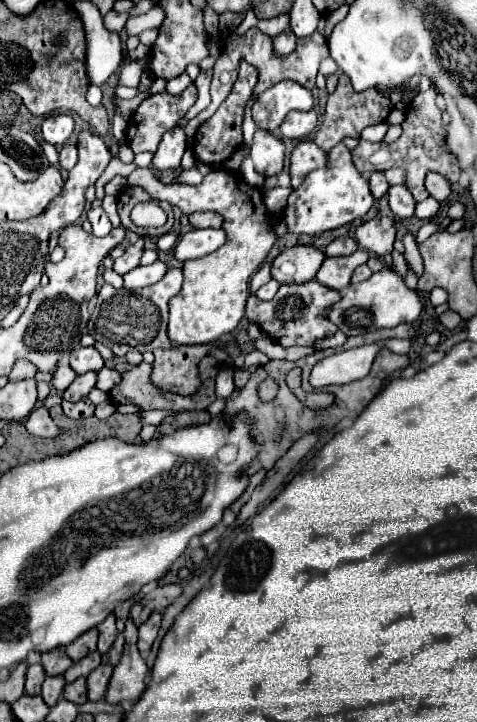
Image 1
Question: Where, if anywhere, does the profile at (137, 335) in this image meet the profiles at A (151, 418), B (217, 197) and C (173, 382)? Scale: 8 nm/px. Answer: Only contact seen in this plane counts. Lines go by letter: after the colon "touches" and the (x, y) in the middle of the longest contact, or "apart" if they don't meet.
A: apart
B: touches (167, 306)
C: touches (162, 348)

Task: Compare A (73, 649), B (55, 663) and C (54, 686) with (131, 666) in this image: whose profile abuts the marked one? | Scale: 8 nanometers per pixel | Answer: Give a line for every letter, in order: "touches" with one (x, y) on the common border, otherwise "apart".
A: apart
B: apart
C: apart

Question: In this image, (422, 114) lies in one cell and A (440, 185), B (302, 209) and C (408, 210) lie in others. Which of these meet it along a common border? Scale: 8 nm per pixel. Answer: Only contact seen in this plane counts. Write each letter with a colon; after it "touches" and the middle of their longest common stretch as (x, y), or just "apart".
A: touches (425, 179)
B: touches (354, 163)
C: touches (410, 192)

